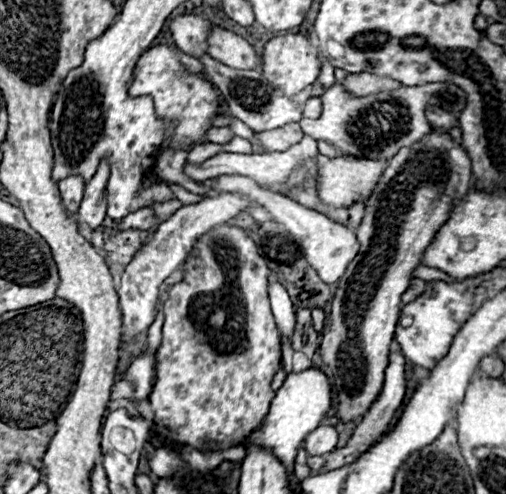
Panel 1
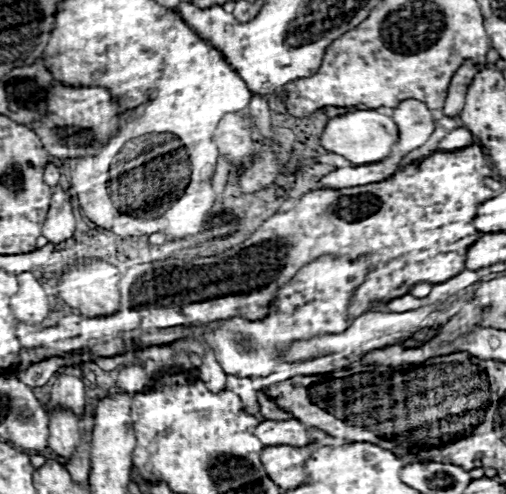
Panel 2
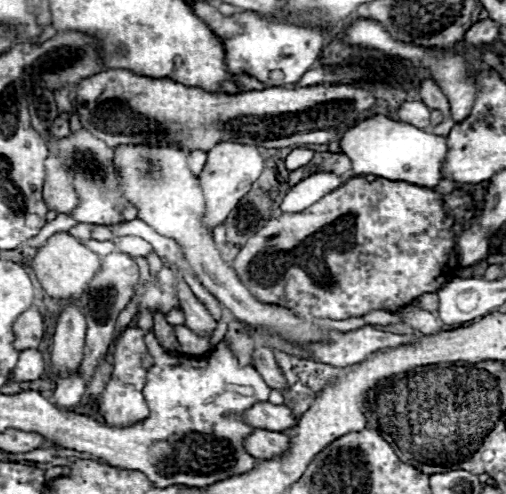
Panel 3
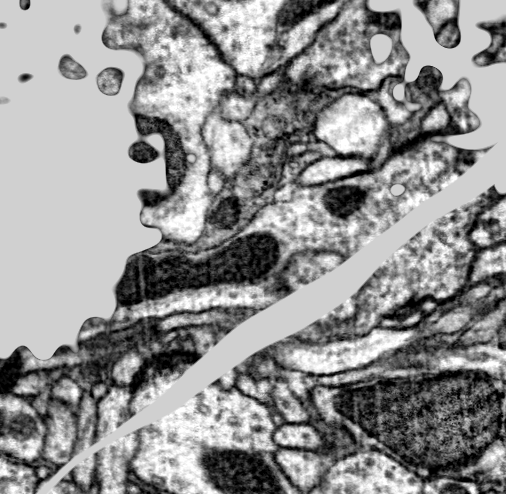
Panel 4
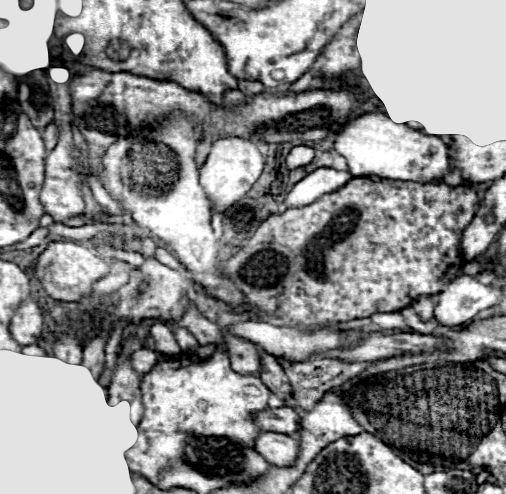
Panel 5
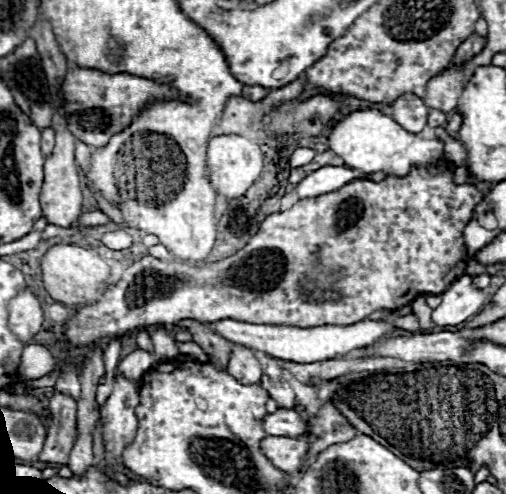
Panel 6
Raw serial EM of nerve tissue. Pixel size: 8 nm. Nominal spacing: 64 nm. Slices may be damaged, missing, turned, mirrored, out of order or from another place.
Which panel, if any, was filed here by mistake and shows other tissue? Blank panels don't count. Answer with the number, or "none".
none

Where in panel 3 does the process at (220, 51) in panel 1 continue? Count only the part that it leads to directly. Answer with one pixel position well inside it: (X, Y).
(69, 334)

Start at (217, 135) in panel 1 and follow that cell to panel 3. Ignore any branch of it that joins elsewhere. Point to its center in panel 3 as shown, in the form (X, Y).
(164, 330)

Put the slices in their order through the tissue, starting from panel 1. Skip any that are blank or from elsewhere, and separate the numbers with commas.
1, 3, 5, 6, 4, 2

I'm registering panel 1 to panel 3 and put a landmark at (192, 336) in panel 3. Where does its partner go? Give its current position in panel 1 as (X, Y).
(177, 159)

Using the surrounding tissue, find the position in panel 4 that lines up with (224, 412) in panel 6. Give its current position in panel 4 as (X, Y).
(232, 422)

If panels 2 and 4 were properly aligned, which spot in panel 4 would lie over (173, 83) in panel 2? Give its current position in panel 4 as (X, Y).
(154, 63)

